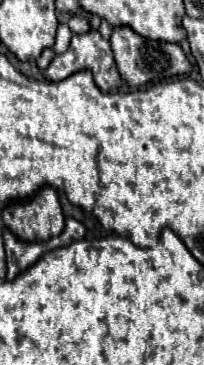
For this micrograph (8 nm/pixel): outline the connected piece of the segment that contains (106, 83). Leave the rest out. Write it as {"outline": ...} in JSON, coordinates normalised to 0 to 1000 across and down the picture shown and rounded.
{"outline":[[[461,79],[402,96],[353,96],[333,140],[275,151],[255,173],[206,195],[206,205],[235,222],[304,222],[402,189],[451,189],[471,233],[510,249],[588,244],[608,227],[569,189],[539,112],[500,107]]]}

